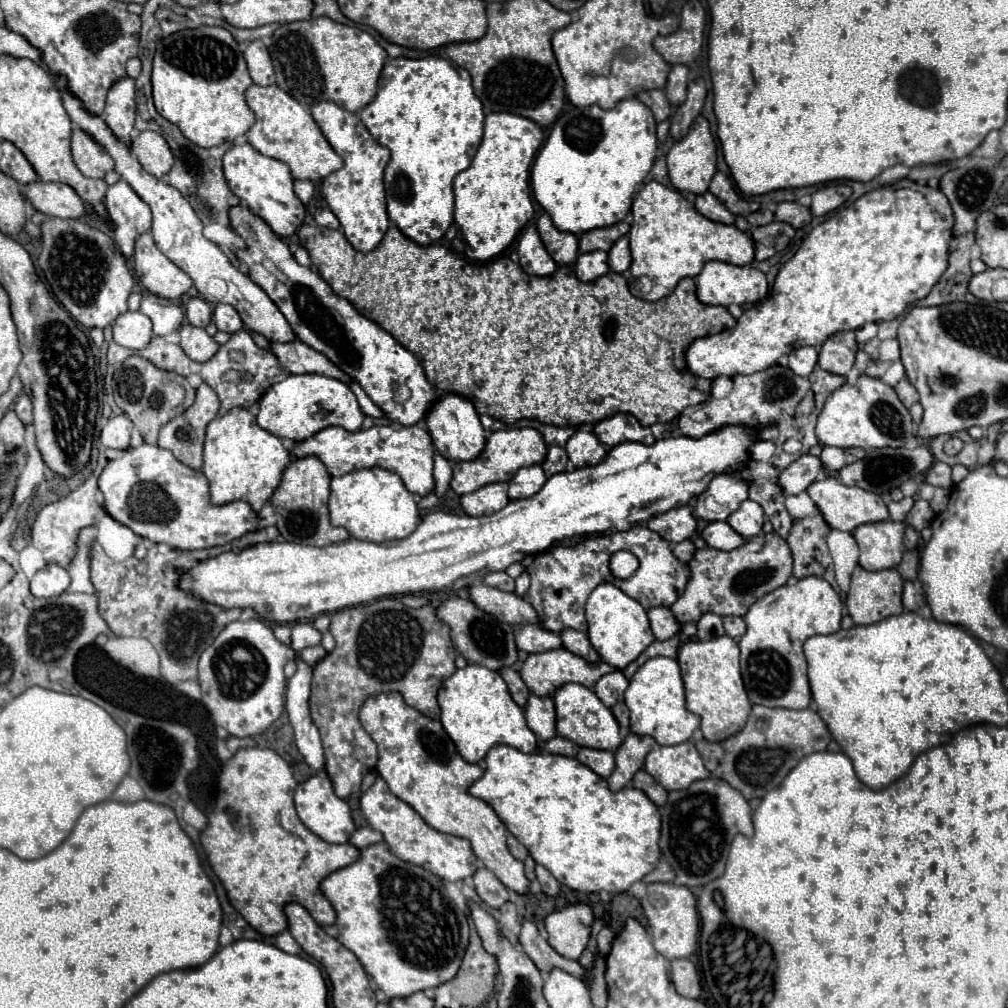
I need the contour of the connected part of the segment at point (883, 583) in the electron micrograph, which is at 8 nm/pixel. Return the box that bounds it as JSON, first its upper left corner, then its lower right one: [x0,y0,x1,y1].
[846,567,904,625]

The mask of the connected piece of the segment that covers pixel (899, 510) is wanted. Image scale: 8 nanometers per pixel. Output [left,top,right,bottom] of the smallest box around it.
[888,497,914,521]

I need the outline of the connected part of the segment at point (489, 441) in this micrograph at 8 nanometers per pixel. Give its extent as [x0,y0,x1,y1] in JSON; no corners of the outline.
[450,427,546,495]

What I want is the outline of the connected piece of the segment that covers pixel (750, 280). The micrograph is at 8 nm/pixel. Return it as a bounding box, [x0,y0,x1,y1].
[696,261,768,305]

